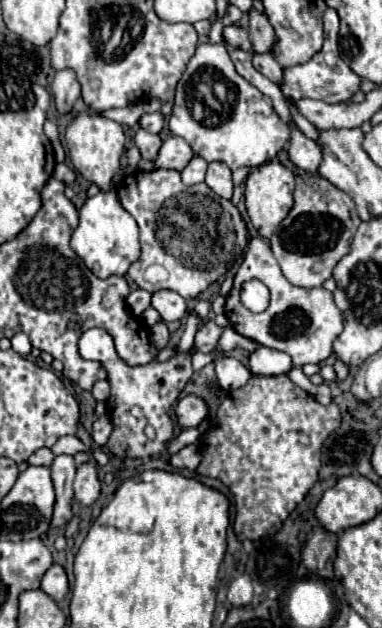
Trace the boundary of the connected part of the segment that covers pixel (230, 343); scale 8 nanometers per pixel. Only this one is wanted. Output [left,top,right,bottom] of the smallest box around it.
[217,326,259,352]

